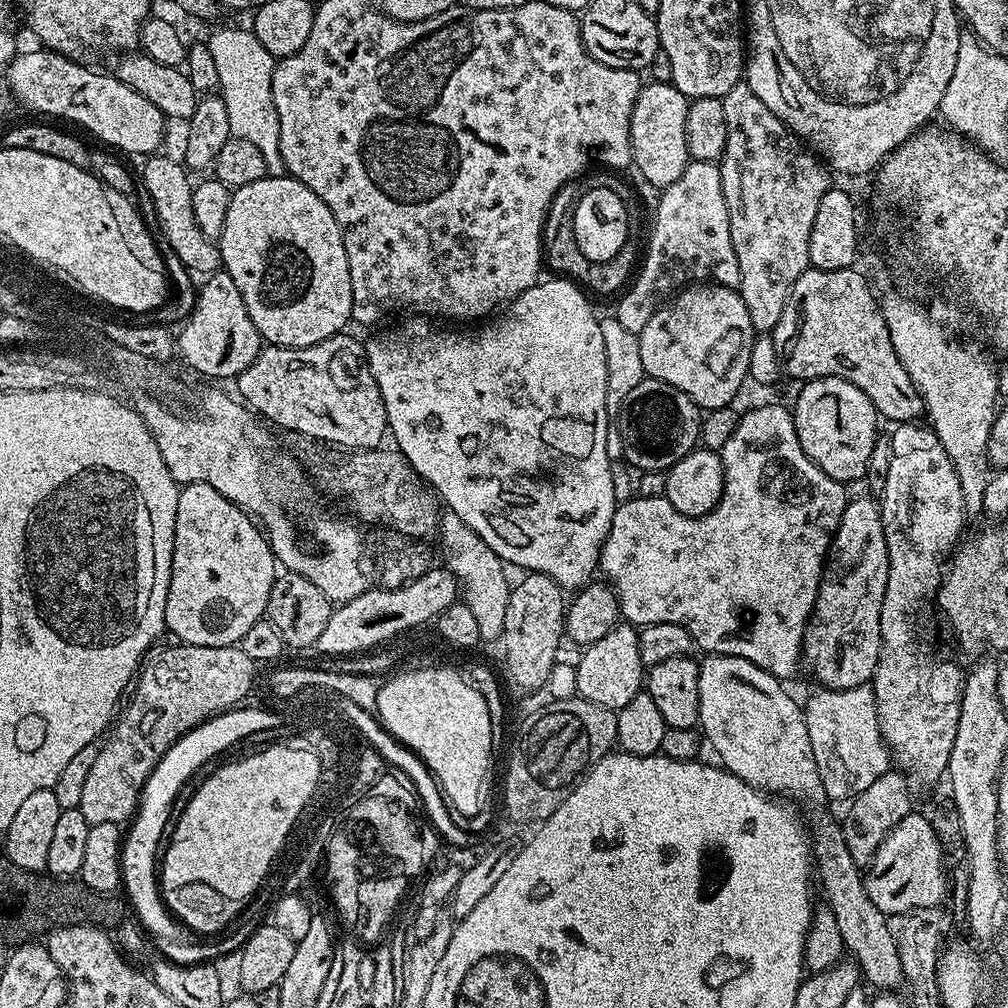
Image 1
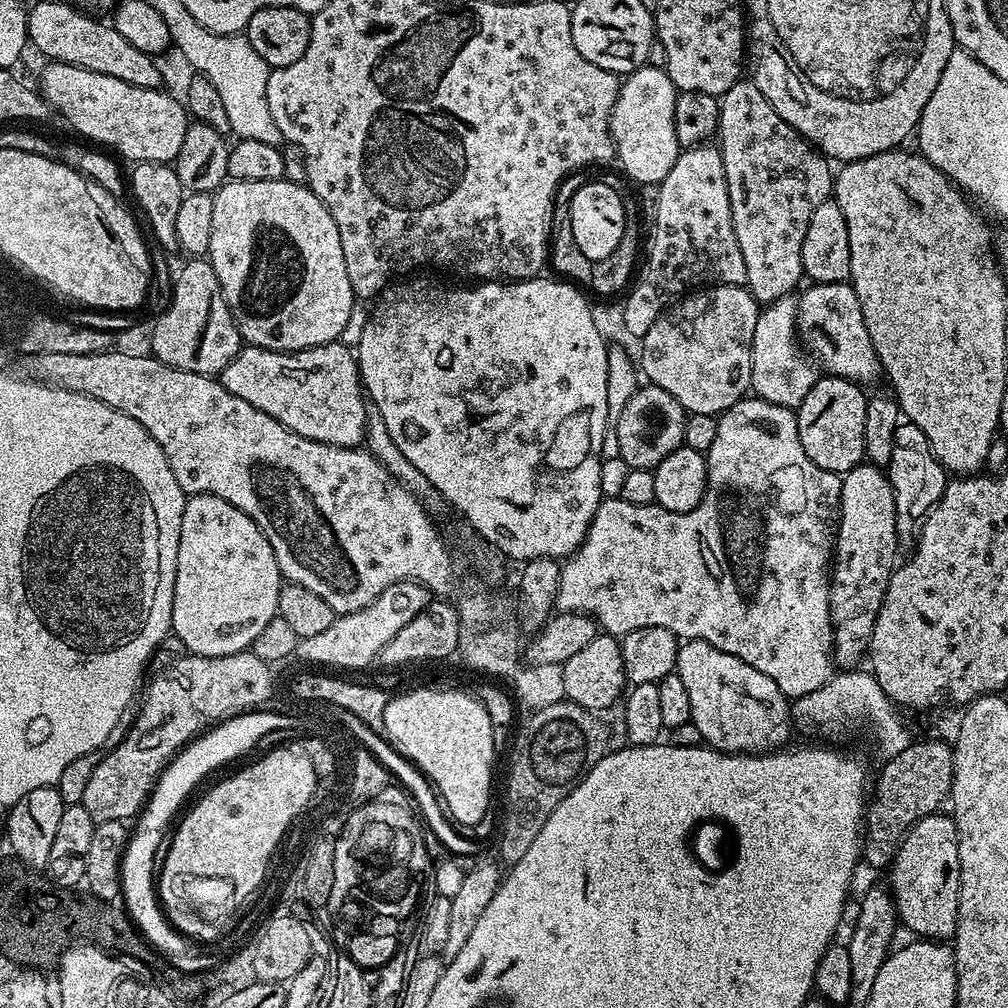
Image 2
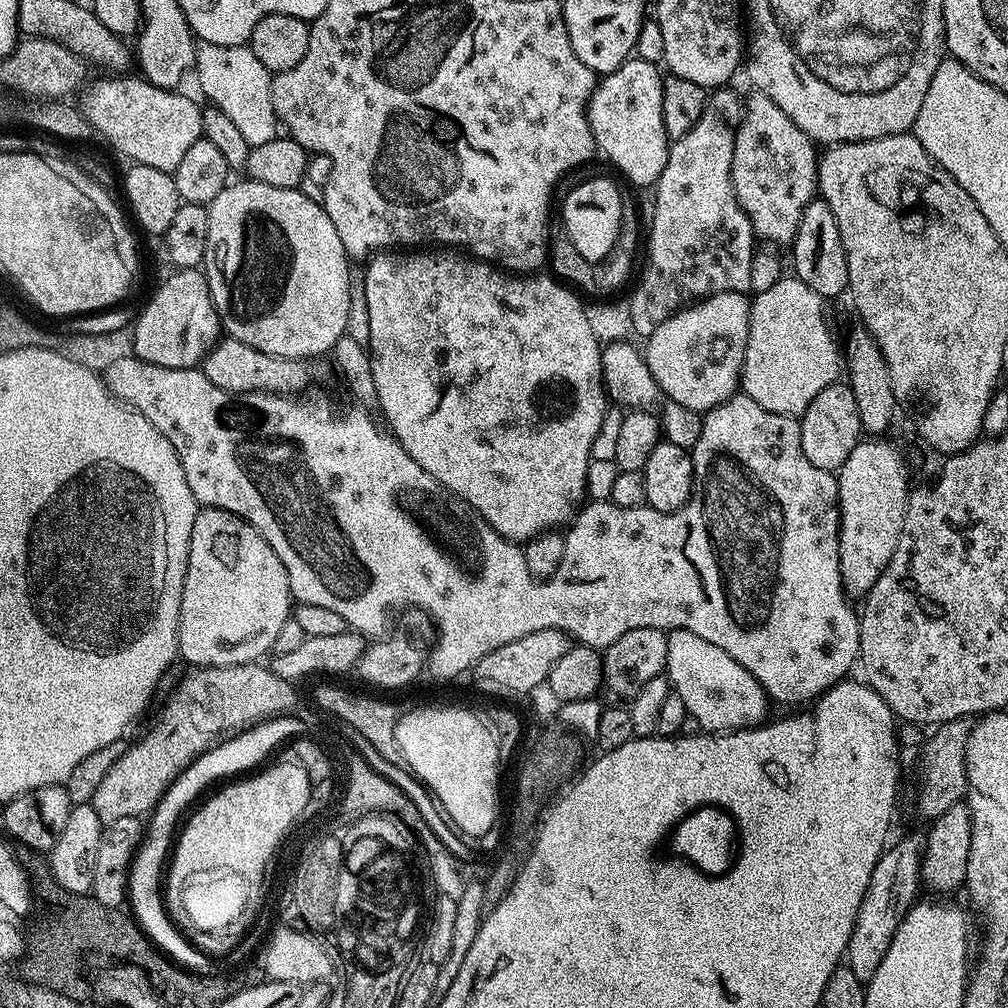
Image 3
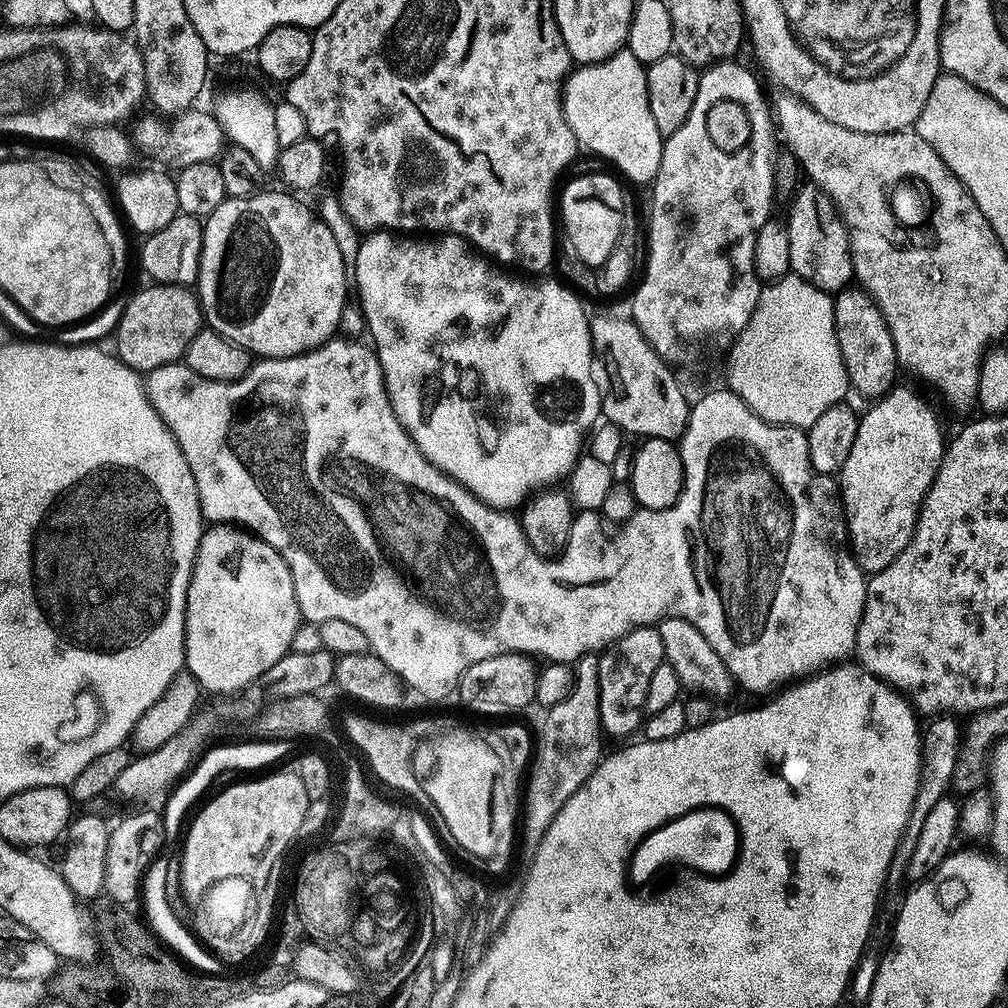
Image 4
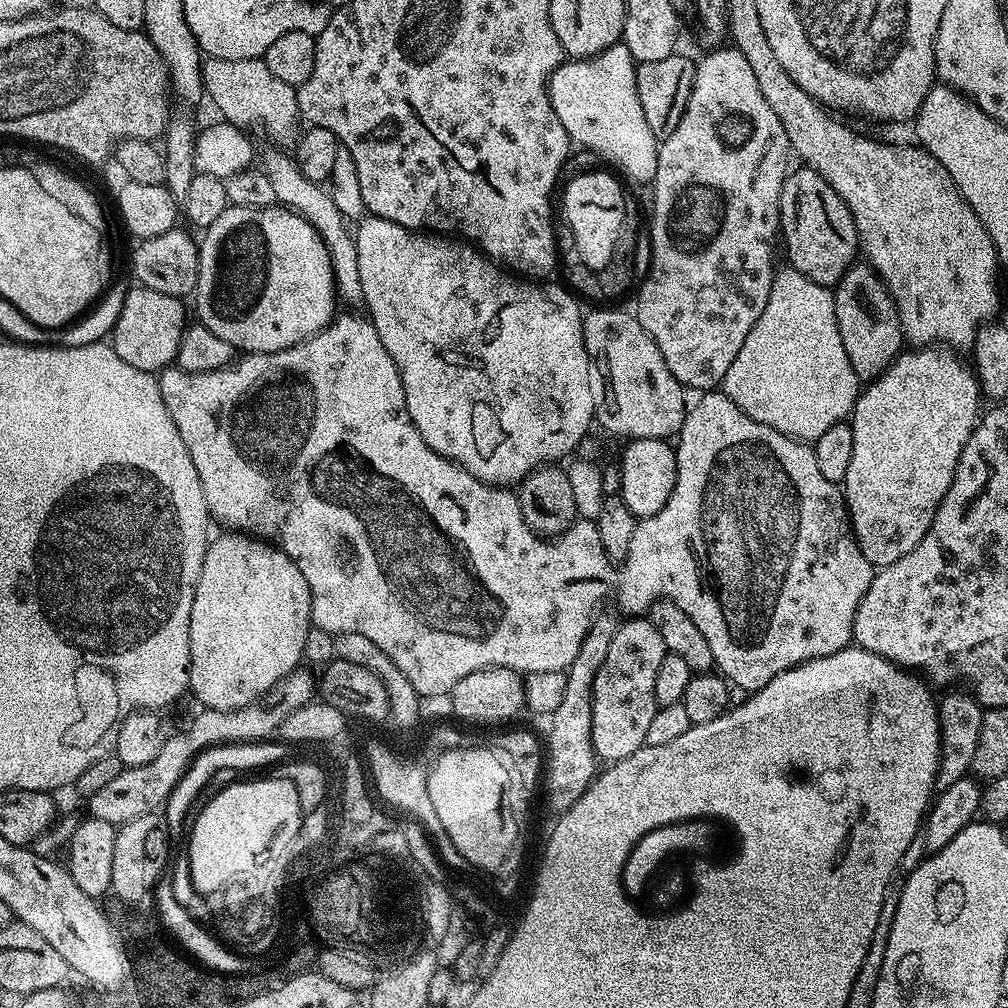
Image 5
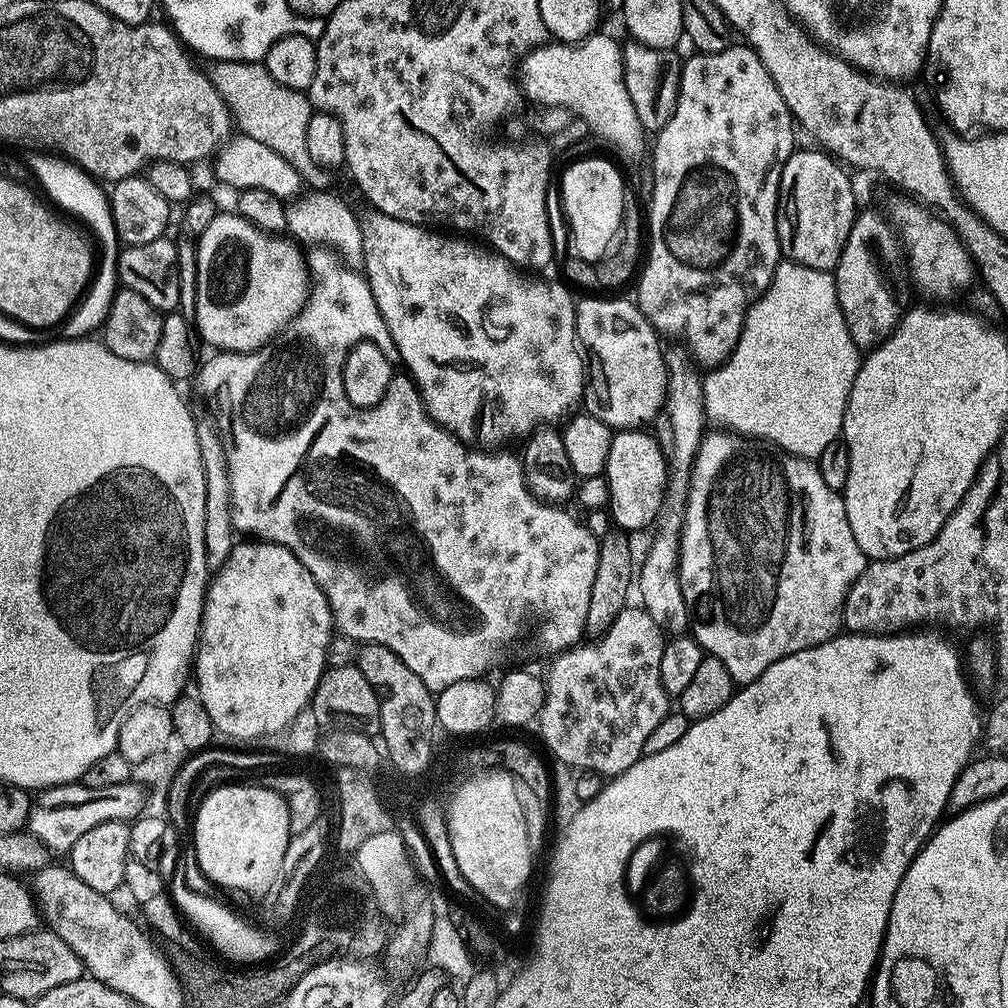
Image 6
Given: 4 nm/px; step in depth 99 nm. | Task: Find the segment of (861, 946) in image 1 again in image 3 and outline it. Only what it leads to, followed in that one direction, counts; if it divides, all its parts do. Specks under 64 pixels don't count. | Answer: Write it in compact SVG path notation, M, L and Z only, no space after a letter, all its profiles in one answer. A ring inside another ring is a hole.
M674 628L667 633L668 666L666 675L671 691L682 698L689 716L698 718L701 729L708 734L735 732L738 728L755 728L765 723L770 707L767 692L758 681L726 650L718 650L714 642L698 638L685 628Z

